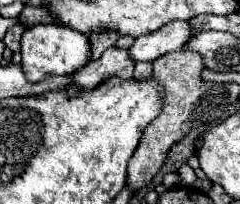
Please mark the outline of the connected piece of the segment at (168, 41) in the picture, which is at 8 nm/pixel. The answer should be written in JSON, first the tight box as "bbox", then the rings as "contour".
{"bbox":[131,22,197,60],"contour":[[[169,22],[165,24],[165,28],[159,28],[157,32],[149,32],[149,34],[141,34],[135,44],[131,46],[131,58],[133,60],[155,60],[167,52],[173,50],[181,50],[191,36],[195,36],[197,30],[191,26],[191,22]]]}

